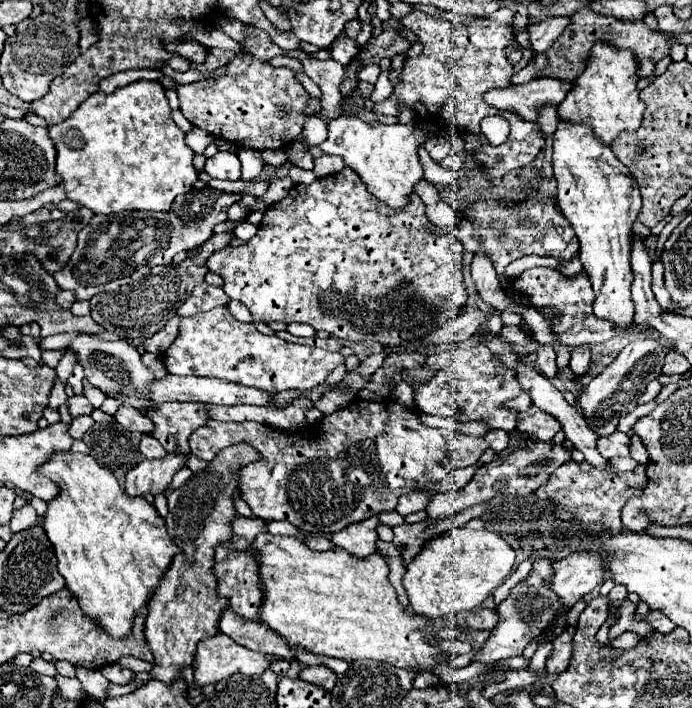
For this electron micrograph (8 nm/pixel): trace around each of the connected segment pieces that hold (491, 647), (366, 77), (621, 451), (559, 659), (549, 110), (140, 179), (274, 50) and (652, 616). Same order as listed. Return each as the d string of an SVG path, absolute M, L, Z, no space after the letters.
M536 559L532 565L532 571L528 573L526 579L522 579L512 591L510 595L498 605L498 615L500 621L498 625L490 631L488 641L484 643L482 651L478 655L474 655L474 661L484 661L484 663L492 663L498 659L508 659L508 657L518 657L522 655L522 651L534 641L538 639L554 621L556 611L560 609L560 597L548 587L548 579L552 579L552 563L550 559Z
M377 64L366 65L362 71L360 71L360 81L368 81L368 83L376 83L376 79L378 79L381 73L380 66Z
M616 431L610 437L600 437L598 439L598 449L608 459L628 457L630 455L630 437L626 433Z
M572 623L568 629L564 629L552 643L554 649L546 661L546 669L550 675L558 675L564 669L568 669L570 655L572 655L572 635L576 633L576 623Z
M546 107L546 109L540 109L540 117L538 117L538 125L540 129L544 131L544 137L552 135L558 127L558 117L556 117L556 107Z
M136 81L126 87L118 87L112 95L94 93L84 101L72 117L60 125L48 127L56 145L56 175L60 175L58 187L66 191L66 199L76 201L94 213L120 213L120 211L168 211L178 195L184 195L198 181L194 169L194 153L184 143L184 133L170 119L170 107L164 97L164 89L158 81Z
M252 27L248 31L248 39L244 41L244 51L260 57L260 59L272 59L276 55L284 55L286 51L282 51L276 43L272 43L272 39L268 37L266 31Z
M650 611L648 613L648 617L646 617L646 621L658 631L658 633L670 633L676 625L668 619L668 617L664 617L664 613L660 613L660 611Z

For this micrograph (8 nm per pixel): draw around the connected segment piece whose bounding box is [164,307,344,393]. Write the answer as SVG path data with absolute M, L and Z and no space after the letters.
M214 307L206 313L184 317L180 321L178 337L164 351L166 371L172 375L216 377L268 393L284 389L312 389L324 383L340 363L344 363L344 355L340 353L288 343L276 335L262 335L252 323L236 321L226 307Z

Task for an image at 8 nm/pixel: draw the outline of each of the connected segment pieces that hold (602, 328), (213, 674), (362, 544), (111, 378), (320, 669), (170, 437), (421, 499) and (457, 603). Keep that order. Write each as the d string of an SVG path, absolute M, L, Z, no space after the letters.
M528 269L518 277L502 277L500 281L502 289L506 289L506 293L510 297L526 297L530 299L530 305L536 311L542 309L552 309L556 313L554 319L550 319L550 325L556 333L558 343L566 345L566 347L582 347L582 345L598 345L608 341L610 337L614 337L618 331L612 329L612 325L608 325L608 321L600 321L598 317L592 317L592 301L594 301L594 293L592 293L592 283L588 281L588 275L582 271L574 277L564 277L560 271L554 269Z
M218 633L210 639L200 641L196 657L194 657L194 679L196 687L206 687L210 683L218 683L234 673L244 675L260 675L268 665L278 657L268 657L254 653L228 635Z
M376 515L364 521L352 523L346 529L334 533L332 543L352 553L354 557L360 557L360 559L370 557L372 553L378 551L378 545L376 545L378 543L378 533L376 533L378 525L380 525L380 519Z
M78 333L70 345L70 351L74 351L78 365L82 365L86 379L98 387L100 391L104 391L106 395L118 397L120 393L124 393L128 399L134 399L132 393L144 393L144 389L148 389L148 381L154 381L156 377L152 375L150 369L146 369L140 361L140 353L128 345L126 341L106 341L94 333Z
M324 665L304 667L300 671L300 679L306 681L306 683L312 683L312 685L318 685L318 687L322 687L326 691L330 691L334 687L334 683L336 683L336 675L328 667L324 667Z
M164 403L152 409L142 411L156 425L156 439L164 445L166 451L178 451L190 455L188 467L192 473L200 473L208 467L208 461L194 457L188 449L188 437L208 421L208 413L202 405L196 403Z
M414 491L414 493L402 495L402 497L398 499L396 511L406 517L406 515L410 515L410 513L414 513L414 511L422 511L426 505L428 505L428 493Z
M468 527L446 531L424 543L424 549L420 549L420 553L416 553L416 557L408 563L404 589L408 593L410 607L432 619L470 611L512 573L514 559L516 551L494 531L474 531Z

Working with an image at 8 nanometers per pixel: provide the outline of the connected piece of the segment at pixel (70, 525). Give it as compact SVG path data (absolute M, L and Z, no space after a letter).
M56 453L48 463L40 467L40 473L60 487L60 497L48 503L44 515L44 529L54 545L58 557L58 571L66 579L66 587L78 599L84 615L92 619L112 637L128 637L134 627L136 611L146 607L154 597L164 573L170 569L172 557L180 553L170 535L166 533L164 519L144 497L130 497L122 487L118 487L116 477L100 467L88 455Z

